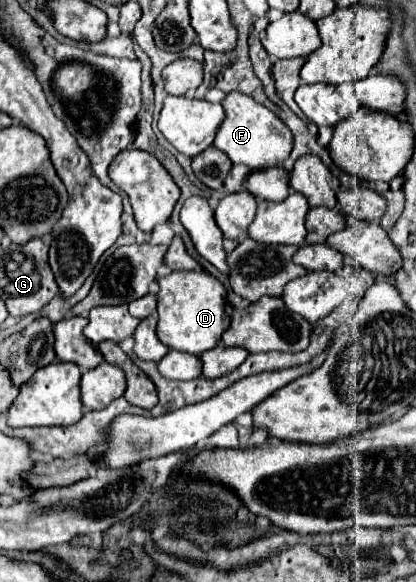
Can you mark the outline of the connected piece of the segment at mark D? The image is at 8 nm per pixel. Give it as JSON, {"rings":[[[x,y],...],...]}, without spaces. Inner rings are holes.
{"rings":[[[174,271],[158,279],[158,339],[178,351],[200,355],[220,343],[222,333],[230,327],[226,313],[226,287],[206,271]]]}

